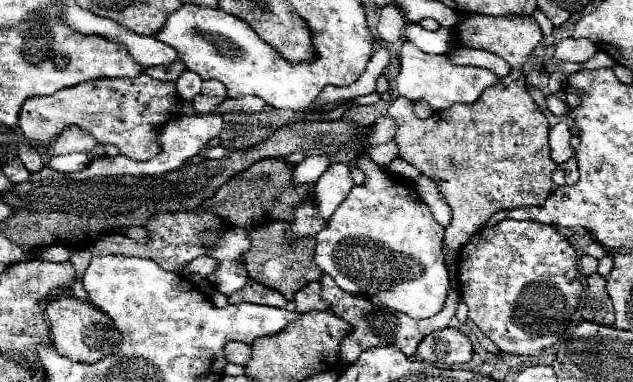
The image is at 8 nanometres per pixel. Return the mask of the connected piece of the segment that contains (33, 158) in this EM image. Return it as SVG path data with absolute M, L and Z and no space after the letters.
M25 141L19 143L19 153L17 157L23 161L23 165L31 171L31 173L37 173L41 167L43 167L43 161L41 161L41 155Z

